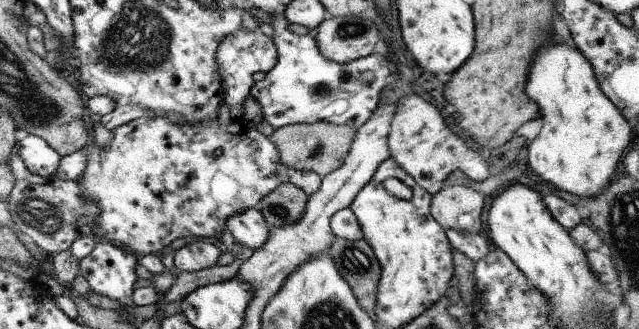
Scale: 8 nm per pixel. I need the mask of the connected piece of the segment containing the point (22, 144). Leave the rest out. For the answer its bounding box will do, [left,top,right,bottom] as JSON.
[17,134,63,178]

